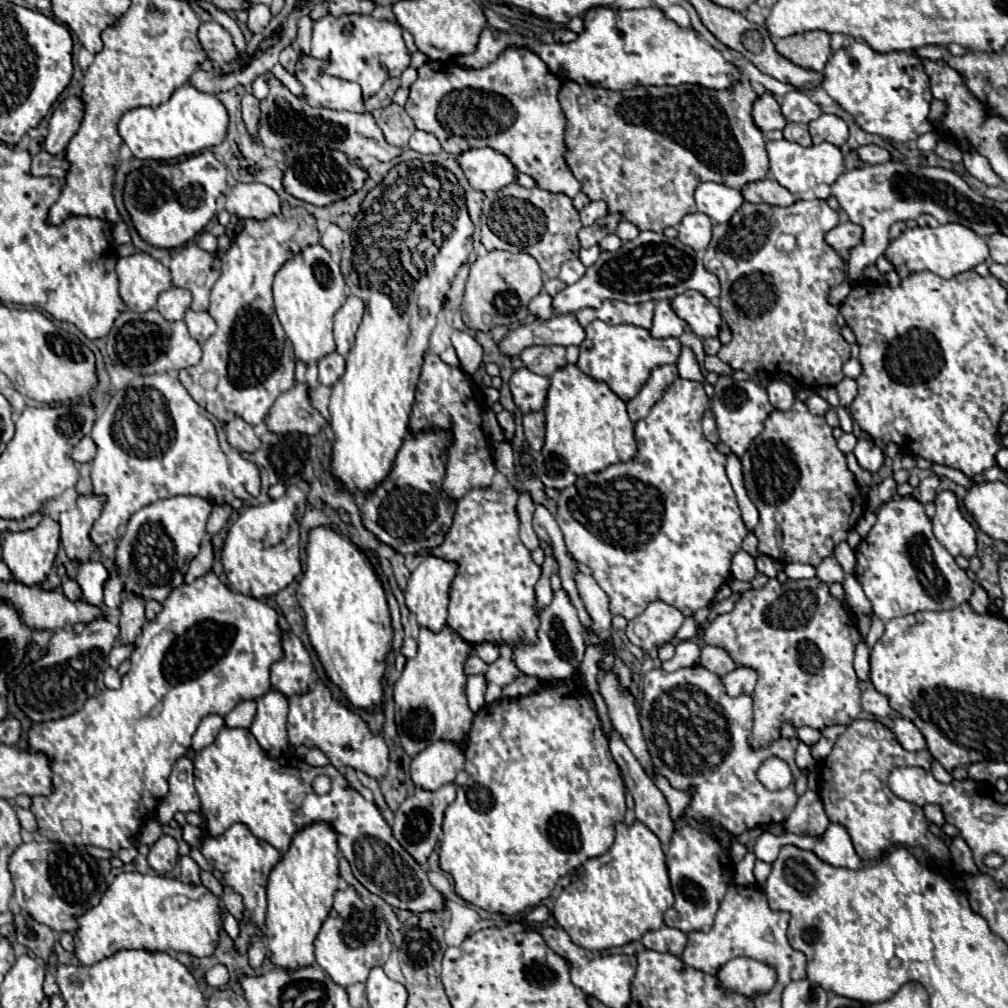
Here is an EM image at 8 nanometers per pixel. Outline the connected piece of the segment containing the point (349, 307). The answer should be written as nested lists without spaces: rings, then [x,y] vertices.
[[[349,296],[347,302],[335,314],[335,344],[341,356],[347,356],[351,344],[355,342],[355,332],[363,320],[365,304],[357,296]]]

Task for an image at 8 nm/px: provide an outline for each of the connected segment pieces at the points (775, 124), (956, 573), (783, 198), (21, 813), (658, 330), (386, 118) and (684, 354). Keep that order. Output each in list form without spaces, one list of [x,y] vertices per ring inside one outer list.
[[[765,92],[761,94],[755,104],[753,104],[753,122],[759,126],[761,132],[771,132],[771,130],[783,130],[787,120],[781,114],[779,102],[773,98],[773,94]]]
[[[913,496],[889,500],[877,510],[875,526],[857,546],[855,578],[861,582],[865,596],[871,600],[873,612],[883,622],[889,622],[897,616],[907,616],[907,614],[913,614],[919,610],[931,610],[931,612],[953,610],[953,608],[969,602],[969,598],[975,590],[975,582],[969,580],[967,572],[957,566],[955,558],[933,536],[931,520],[927,518],[923,504],[919,500],[915,500]]]
[[[769,176],[757,182],[749,182],[741,190],[741,194],[747,202],[767,202],[775,206],[787,206],[797,200],[787,188],[783,188],[777,180],[771,180]]]
[[[13,804],[13,810],[15,810],[15,814],[19,816],[21,826],[23,826],[27,832],[37,832],[37,822],[35,822],[35,816],[31,814],[31,810],[25,810],[25,808],[17,806],[17,804]]]
[[[659,300],[655,304],[655,316],[653,316],[653,338],[679,338],[685,330],[685,322],[671,310],[671,304],[667,300]]]
[[[389,104],[385,108],[373,110],[371,114],[373,114],[377,126],[383,130],[385,140],[391,146],[399,146],[399,148],[407,146],[411,132],[415,132],[415,124],[409,118],[409,114],[405,112],[405,108],[397,106],[397,104]]]
[[[683,348],[681,350],[680,357],[677,362],[678,374],[681,378],[687,378],[687,380],[699,381],[703,384],[706,394],[711,398],[714,394],[714,388],[711,384],[707,383],[704,375],[700,370],[693,352],[689,348]]]

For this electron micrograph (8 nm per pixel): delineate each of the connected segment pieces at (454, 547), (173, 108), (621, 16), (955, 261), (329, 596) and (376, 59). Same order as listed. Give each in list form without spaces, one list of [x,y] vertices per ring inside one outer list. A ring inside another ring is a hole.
[[[473,488],[457,502],[453,524],[445,534],[443,544],[423,550],[417,556],[437,556],[457,564],[457,574],[449,590],[447,624],[469,644],[511,644],[525,646],[537,642],[539,606],[535,584],[541,576],[541,566],[531,558],[531,550],[519,538],[515,488],[493,490]]]
[[[185,84],[157,108],[133,108],[125,112],[119,122],[119,134],[139,160],[173,160],[219,146],[225,140],[227,124],[227,110],[213,94],[199,92]]]
[[[591,8],[585,14],[585,30],[569,44],[545,44],[535,38],[521,34],[509,34],[491,26],[479,34],[475,52],[457,56],[455,62],[463,68],[485,68],[505,48],[517,46],[535,52],[549,68],[551,74],[561,80],[577,84],[593,84],[609,90],[627,90],[635,86],[679,86],[699,84],[703,88],[725,90],[741,80],[741,70],[723,58],[719,50],[707,44],[695,30],[683,30],[673,20],[665,18],[659,8],[643,10],[613,10],[613,8]]]
[[[943,224],[939,228],[907,228],[903,232],[903,236],[891,240],[889,248],[887,248],[887,258],[893,262],[893,266],[897,268],[897,272],[935,272],[941,278],[953,278],[961,272],[973,270],[977,264],[987,262],[989,258],[989,246],[985,242],[985,238],[977,236],[971,228],[963,226],[963,224]]]
[[[313,528],[307,544],[307,568],[297,588],[305,612],[309,640],[333,684],[361,710],[373,712],[383,700],[385,656],[391,650],[393,628],[379,576],[349,540],[331,528]]]
[[[327,14],[313,22],[313,40],[309,56],[325,62],[325,74],[357,82],[363,90],[363,100],[375,96],[385,84],[385,80],[401,76],[401,72],[409,66],[409,52],[401,36],[401,26],[395,20],[377,20],[369,14]],[[347,22],[353,24],[353,34],[343,34],[343,26]]]

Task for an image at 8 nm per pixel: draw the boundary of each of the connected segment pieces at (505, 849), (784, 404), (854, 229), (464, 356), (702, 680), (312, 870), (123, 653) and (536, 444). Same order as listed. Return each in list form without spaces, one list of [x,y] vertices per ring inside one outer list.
[[[575,676],[571,680],[549,680],[547,684],[539,686],[533,694],[517,696],[517,698],[501,698],[501,700],[495,700],[493,704],[485,704],[475,714],[473,728],[469,732],[469,744],[465,750],[465,770],[469,774],[469,780],[465,786],[457,788],[457,798],[445,812],[443,840],[441,840],[441,848],[439,848],[439,866],[443,872],[453,876],[455,894],[459,898],[463,898],[465,902],[479,906],[487,912],[513,916],[517,912],[523,912],[525,908],[539,906],[543,900],[547,900],[553,894],[555,884],[559,882],[561,876],[583,866],[589,858],[597,858],[597,856],[605,854],[611,848],[611,844],[615,840],[615,826],[619,822],[623,822],[623,816],[627,810],[625,782],[623,782],[621,770],[611,756],[607,736],[603,732],[601,720],[593,706],[593,698],[579,676]]]
[[[773,380],[767,388],[769,392],[769,402],[777,408],[777,410],[787,410],[791,408],[791,404],[795,402],[795,394],[793,394],[793,388],[785,382],[777,382]]]
[[[843,222],[839,226],[835,226],[833,230],[829,230],[825,234],[825,240],[829,242],[829,246],[833,246],[835,250],[837,248],[855,248],[857,244],[861,244],[863,240],[863,228],[859,228],[859,224],[853,224],[853,222]]]
[[[455,330],[451,334],[451,342],[453,342],[455,350],[457,350],[457,356],[459,356],[463,372],[473,376],[477,372],[477,368],[481,366],[481,362],[483,362],[481,344],[473,336],[469,336],[467,332],[459,332],[459,330]]]
[[[693,666],[693,668],[681,668],[677,672],[665,672],[663,668],[655,668],[643,676],[643,700],[641,700],[641,710],[639,710],[639,720],[643,726],[643,734],[647,740],[647,748],[653,760],[653,766],[657,774],[665,776],[669,784],[677,790],[687,790],[689,786],[695,786],[693,802],[687,808],[687,814],[691,818],[713,818],[717,820],[723,828],[727,828],[733,834],[743,834],[759,824],[769,824],[769,822],[783,822],[795,808],[797,804],[797,794],[795,786],[787,786],[785,790],[771,792],[757,780],[757,768],[763,760],[769,756],[779,756],[783,758],[795,778],[799,776],[799,768],[795,764],[795,750],[799,740],[791,738],[779,738],[771,742],[765,748],[753,748],[751,746],[751,732],[753,732],[753,710],[751,710],[751,696],[743,694],[739,698],[731,698],[725,692],[725,686],[719,676],[713,672],[707,672],[703,666]]]
[[[311,824],[309,828],[295,834],[289,852],[283,854],[283,860],[271,870],[267,884],[267,920],[265,920],[265,940],[271,950],[271,962],[283,970],[307,968],[315,962],[315,938],[331,912],[333,894],[337,892],[339,872],[337,872],[337,834],[329,824]]]
[[[115,644],[115,648],[109,654],[109,664],[111,668],[119,668],[123,660],[131,658],[131,652],[135,650],[135,644]]]
[[[529,412],[523,416],[523,428],[525,428],[525,438],[527,444],[531,446],[533,452],[539,452],[545,442],[545,416],[543,412]]]

